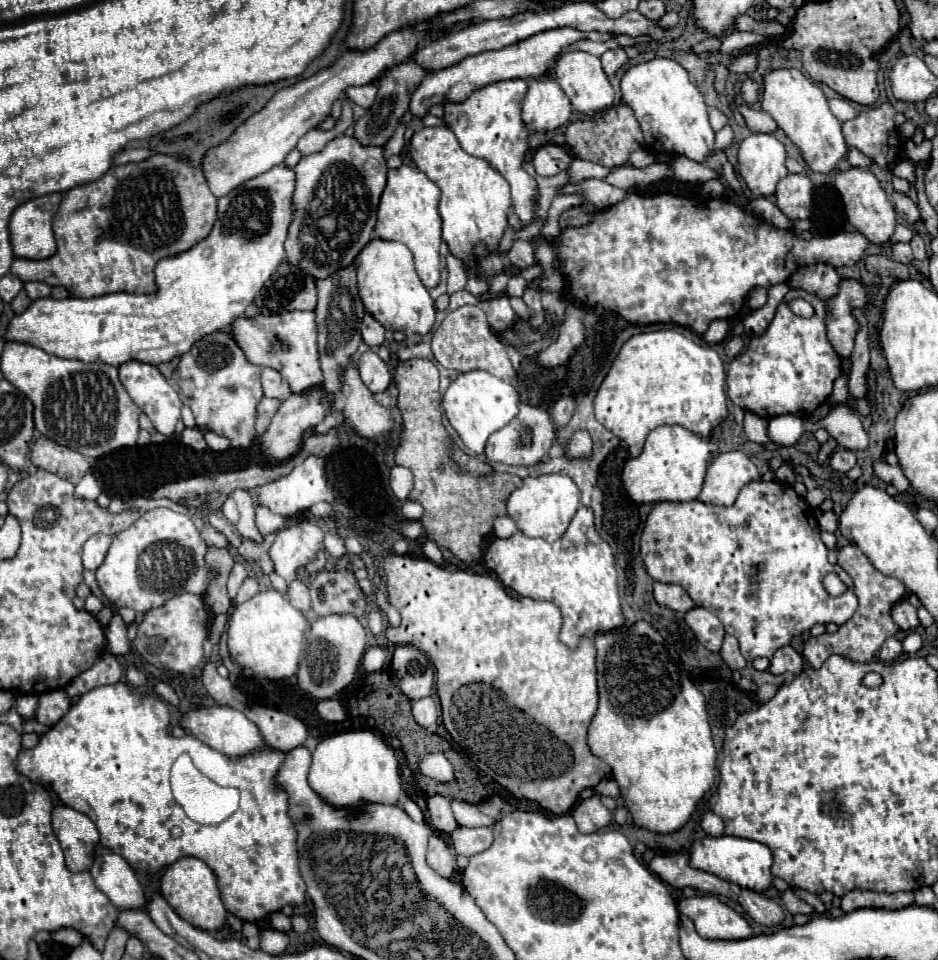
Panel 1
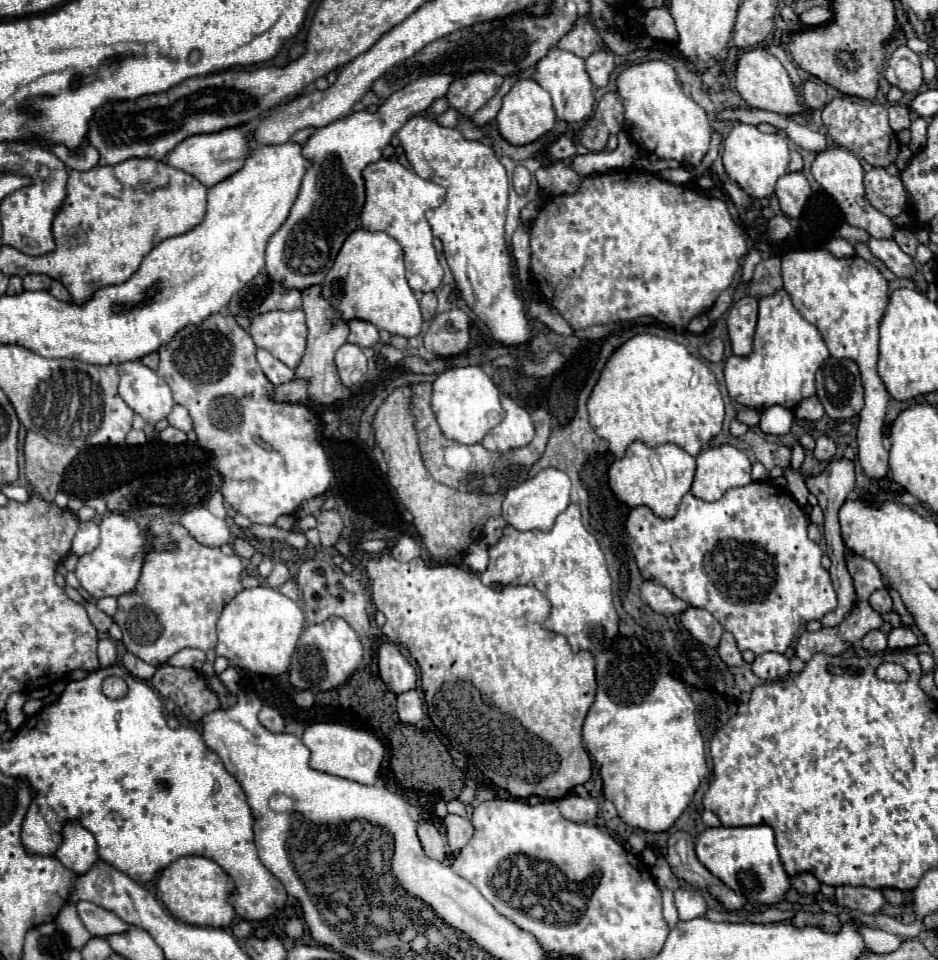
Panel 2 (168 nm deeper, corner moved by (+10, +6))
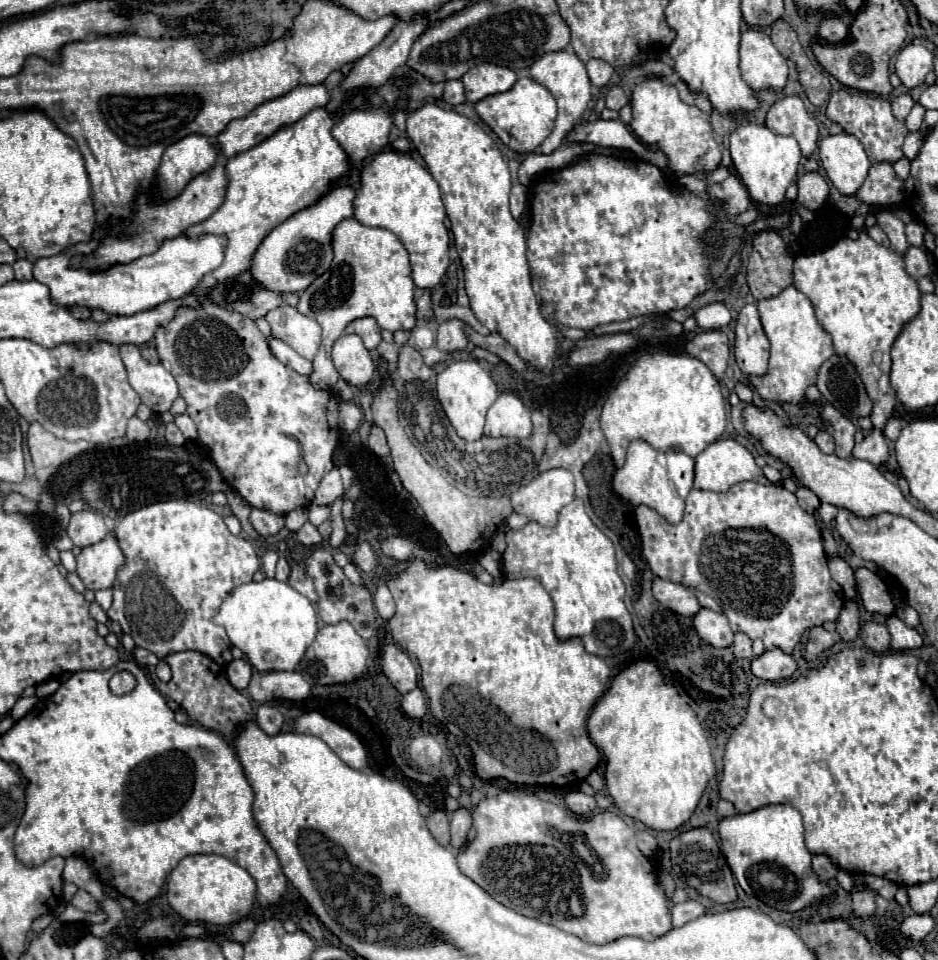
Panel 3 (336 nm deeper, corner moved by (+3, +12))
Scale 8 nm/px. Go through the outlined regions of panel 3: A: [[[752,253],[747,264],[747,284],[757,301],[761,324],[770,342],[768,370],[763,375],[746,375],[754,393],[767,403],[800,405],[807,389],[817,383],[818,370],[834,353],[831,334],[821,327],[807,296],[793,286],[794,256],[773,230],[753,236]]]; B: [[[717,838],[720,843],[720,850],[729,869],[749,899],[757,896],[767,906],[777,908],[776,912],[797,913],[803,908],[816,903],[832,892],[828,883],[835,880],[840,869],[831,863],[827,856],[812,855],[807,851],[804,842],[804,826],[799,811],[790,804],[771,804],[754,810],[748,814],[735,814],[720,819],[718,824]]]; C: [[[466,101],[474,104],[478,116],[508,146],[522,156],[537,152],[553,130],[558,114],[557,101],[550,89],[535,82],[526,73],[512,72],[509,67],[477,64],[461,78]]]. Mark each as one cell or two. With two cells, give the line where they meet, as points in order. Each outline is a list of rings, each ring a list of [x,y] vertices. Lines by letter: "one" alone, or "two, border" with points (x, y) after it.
A: two, border (792, 285), (788, 285), (776, 295), (757, 301)
B: two, border (812, 855), (810, 865), (814, 875), (822, 883), (827, 883)
C: two, border (519, 74), (509, 89), (487, 95), (474, 104)

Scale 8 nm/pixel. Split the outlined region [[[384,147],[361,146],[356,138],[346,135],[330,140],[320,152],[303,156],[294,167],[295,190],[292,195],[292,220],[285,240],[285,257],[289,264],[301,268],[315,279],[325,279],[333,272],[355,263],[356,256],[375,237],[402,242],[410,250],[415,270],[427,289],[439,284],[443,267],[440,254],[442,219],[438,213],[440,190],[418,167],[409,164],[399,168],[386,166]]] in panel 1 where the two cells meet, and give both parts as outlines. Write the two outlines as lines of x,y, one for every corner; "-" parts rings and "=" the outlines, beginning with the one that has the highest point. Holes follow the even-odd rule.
340,135
322,151
299,160
294,167
293,215
285,240
289,264
315,279
325,279
355,263
356,256
375,239
378,205
389,170
384,152
384,147
364,147
356,138
=
409,164
390,168
387,173
386,187
382,192
377,210
375,237
382,240
402,242
410,250
415,270
427,289
439,284
443,267
440,254
442,219
438,213
440,190
418,167

